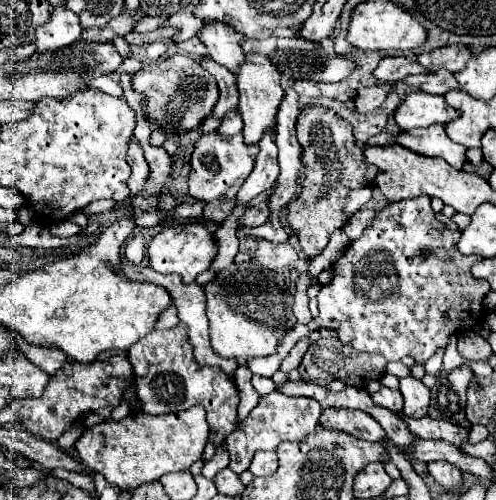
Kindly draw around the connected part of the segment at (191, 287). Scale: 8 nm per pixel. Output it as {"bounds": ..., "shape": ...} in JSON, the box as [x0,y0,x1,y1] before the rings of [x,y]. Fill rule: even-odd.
{"bounds":[121,260,239,380],"shape":[[[121,260],[121,266],[123,266],[123,272],[127,278],[133,278],[135,282],[151,282],[151,284],[157,284],[157,286],[165,286],[173,298],[173,306],[177,306],[179,310],[179,320],[185,322],[189,326],[189,342],[193,346],[193,352],[195,352],[195,360],[201,364],[201,366],[217,366],[221,368],[231,380],[235,380],[235,370],[239,366],[239,362],[235,358],[221,358],[219,354],[215,354],[215,350],[211,348],[211,340],[209,340],[209,318],[207,318],[207,310],[205,310],[205,294],[203,294],[203,288],[197,284],[197,282],[191,282],[191,284],[183,284],[183,280],[177,276],[177,274],[159,274],[155,270],[151,270],[149,266],[135,266],[127,260]]]}

